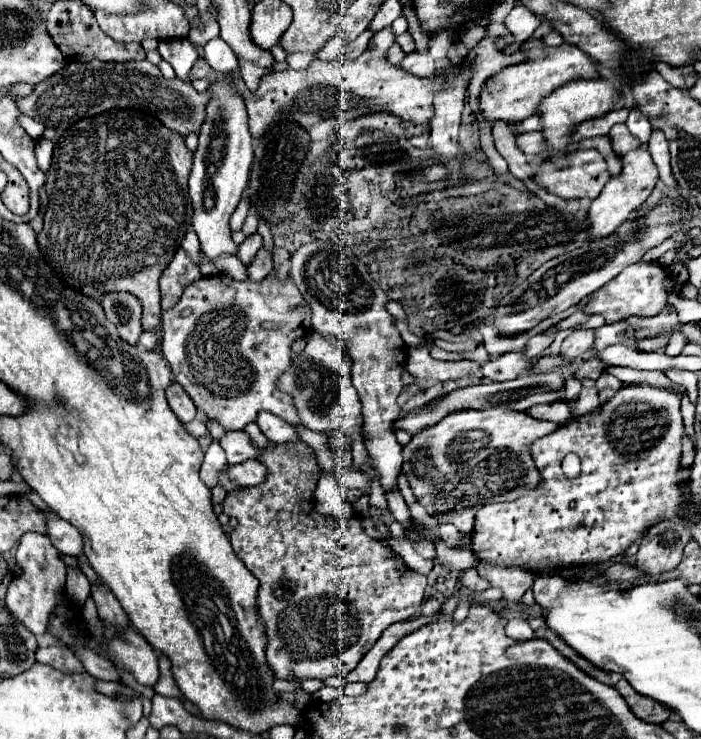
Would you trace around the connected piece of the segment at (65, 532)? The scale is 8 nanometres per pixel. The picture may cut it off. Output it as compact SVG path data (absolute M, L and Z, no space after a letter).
M48 517L48 537L56 549L64 555L74 555L74 557L84 557L84 537L80 531L70 525L64 519L58 517Z

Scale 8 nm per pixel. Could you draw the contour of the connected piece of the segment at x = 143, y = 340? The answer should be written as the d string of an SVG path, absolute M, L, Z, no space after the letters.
M144 331L140 337L140 347L144 347L146 351L156 351L160 343L160 335L156 331Z

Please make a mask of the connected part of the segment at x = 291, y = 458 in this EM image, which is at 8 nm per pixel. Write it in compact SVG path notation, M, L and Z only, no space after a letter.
M296 441L296 443L284 443L284 445L268 445L260 455L258 461L266 467L268 477L254 487L240 487L228 493L228 497L224 499L224 513L232 515L238 519L238 527L232 531L230 541L232 547L236 551L236 555L246 563L246 567L254 573L254 577L258 577L260 581L260 589L258 589L258 601L256 601L256 613L260 617L260 621L264 623L266 629L266 661L272 669L272 673L276 673L276 679L284 679L284 681L306 681L306 679L328 679L334 675L342 675L346 677L356 665L358 661L370 651L370 647L376 643L376 639L382 635L382 631L386 627L390 627L396 621L406 621L408 617L412 617L424 597L424 589L426 589L426 577L414 571L408 571L404 575L400 575L394 567L394 563L390 561L390 553L384 545L380 545L378 541L374 541L362 527L362 519L348 519L348 521L340 521L340 519L332 519L332 517L324 517L316 511L314 507L314 491L316 491L316 483L320 479L320 465L316 463L316 453L310 445L306 445L304 441Z

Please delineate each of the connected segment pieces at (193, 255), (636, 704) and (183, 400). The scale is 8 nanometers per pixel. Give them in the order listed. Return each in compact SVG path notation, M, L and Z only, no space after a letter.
M188 231L186 237L184 237L184 243L182 243L182 249L188 253L188 257L198 265L200 263L200 257L202 257L202 251L200 251L200 243L198 243L198 237L194 231Z
M620 679L616 683L616 691L624 697L624 701L634 711L634 715L646 723L662 723L670 715L670 709L666 705L660 705L658 701L652 701L650 697L636 693L626 679Z
M170 383L168 389L166 389L166 399L168 399L168 405L170 405L170 409L174 411L174 415L176 415L184 425L190 423L190 421L196 417L196 407L194 407L194 403L190 401L190 397L184 393L184 389L180 389L180 385Z

